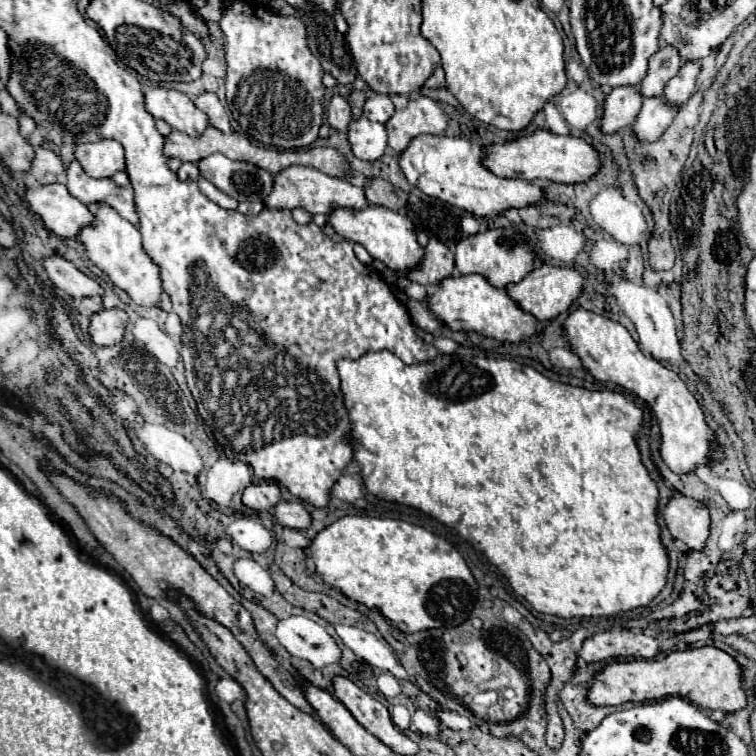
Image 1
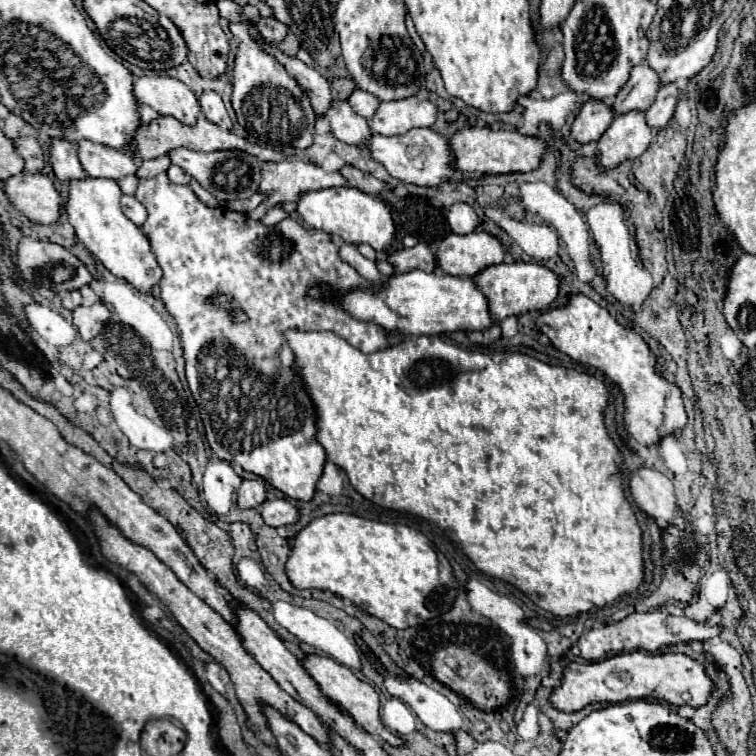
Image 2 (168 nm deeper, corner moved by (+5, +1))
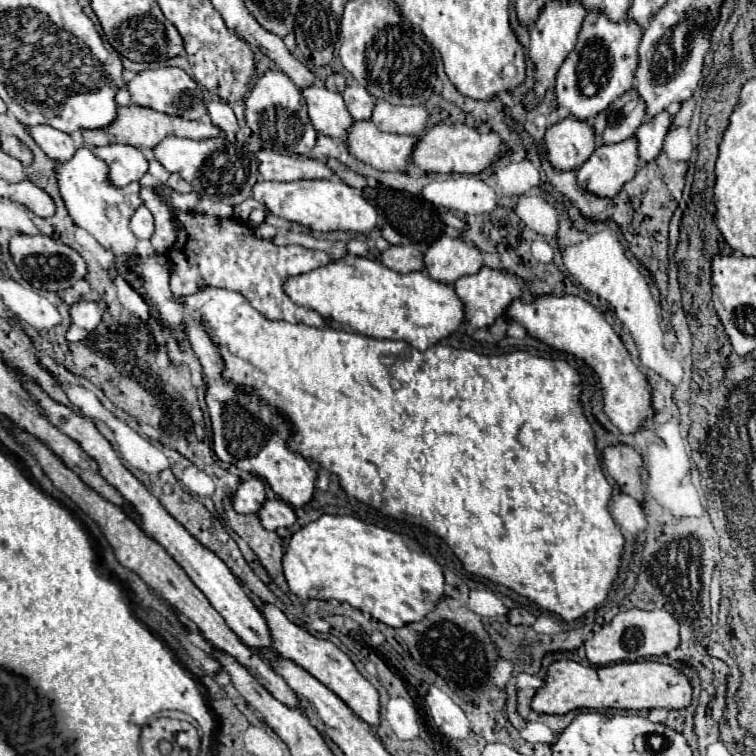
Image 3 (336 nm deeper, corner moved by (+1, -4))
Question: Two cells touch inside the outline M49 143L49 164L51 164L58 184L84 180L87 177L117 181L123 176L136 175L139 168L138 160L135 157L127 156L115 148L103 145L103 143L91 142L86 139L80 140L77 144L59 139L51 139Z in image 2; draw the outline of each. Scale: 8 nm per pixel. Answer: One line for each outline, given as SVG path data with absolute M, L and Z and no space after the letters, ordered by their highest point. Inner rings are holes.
M51 139L49 143L49 164L53 169L56 183L69 183L87 178L79 162L77 144L59 139Z
M82 139L77 142L78 158L89 178L120 180L123 176L136 175L139 168L135 157L127 156L103 143Z

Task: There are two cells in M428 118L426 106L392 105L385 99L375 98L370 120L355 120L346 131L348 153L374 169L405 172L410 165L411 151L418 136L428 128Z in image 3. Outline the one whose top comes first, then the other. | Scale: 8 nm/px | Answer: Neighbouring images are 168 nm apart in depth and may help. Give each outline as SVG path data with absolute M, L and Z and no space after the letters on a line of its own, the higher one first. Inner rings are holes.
M375 98L369 121L385 133L420 136L428 128L428 118L426 106L392 105L385 99Z
M369 120L354 121L346 131L345 145L355 159L381 171L405 172L418 136L385 133Z

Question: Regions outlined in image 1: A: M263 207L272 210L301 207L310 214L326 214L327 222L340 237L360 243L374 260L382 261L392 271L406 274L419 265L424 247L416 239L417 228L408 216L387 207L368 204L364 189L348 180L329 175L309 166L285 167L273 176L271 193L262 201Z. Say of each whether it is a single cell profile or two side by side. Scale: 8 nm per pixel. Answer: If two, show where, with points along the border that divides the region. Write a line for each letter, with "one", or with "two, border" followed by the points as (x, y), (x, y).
A: two, border (367, 203), (362, 208), (335, 205), (327, 214)

